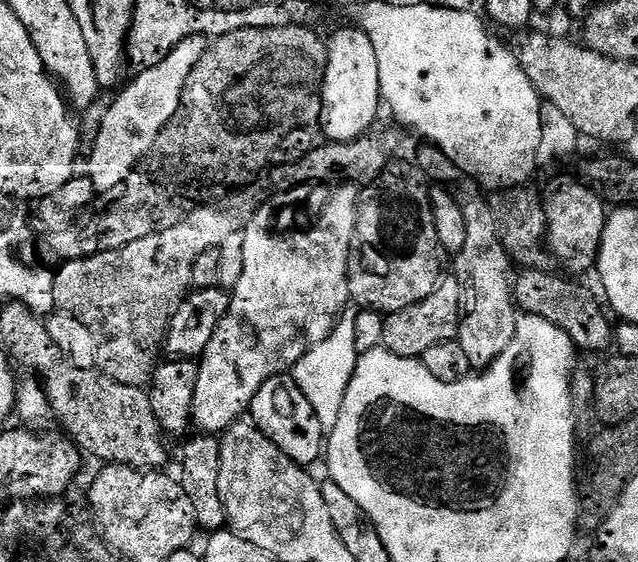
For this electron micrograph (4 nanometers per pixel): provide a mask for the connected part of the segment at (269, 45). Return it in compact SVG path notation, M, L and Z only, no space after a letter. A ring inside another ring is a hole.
M303 24L301 26L285 26L284 28L244 28L236 32L228 32L222 38L213 39L207 45L202 59L192 68L192 76L188 76L188 84L182 93L182 103L176 112L176 116L172 116L172 120L160 132L160 136L156 136L156 144L152 144L152 148L146 154L143 162L138 165L137 170L130 173L123 182L116 184L116 188L95 197L92 207L93 213L98 213L95 218L83 216L68 228L49 231L45 235L46 239L38 246L38 254L44 260L42 262L47 267L54 268L64 262L80 260L116 248L124 248L128 244L132 244L132 240L144 240L144 236L152 236L156 232L172 228L178 222L181 222L186 215L191 214L193 210L197 210L203 204L213 203L239 188L249 187L271 165L270 157L274 153L276 155L279 153L282 137L286 133L294 129L295 126L313 127L322 121L322 95L325 88L325 72L329 66L329 52L327 50L327 39L325 37L321 38L316 31L309 30L308 27L309 25Z

